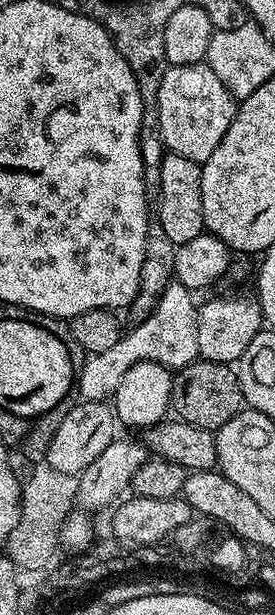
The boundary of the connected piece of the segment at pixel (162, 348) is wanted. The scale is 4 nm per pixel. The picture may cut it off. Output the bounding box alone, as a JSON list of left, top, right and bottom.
[74,281,198,402]

